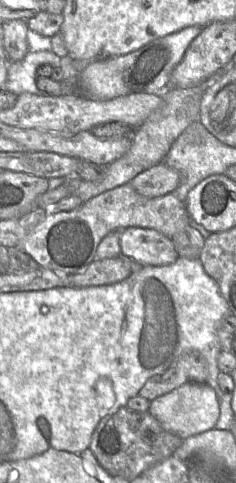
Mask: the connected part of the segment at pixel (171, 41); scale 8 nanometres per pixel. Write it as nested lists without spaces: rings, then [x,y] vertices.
[[[190,26],[164,37],[126,55],[89,62],[79,77],[79,90],[83,96],[96,100],[111,100],[135,93],[165,95],[171,89],[170,77],[182,60],[191,42],[203,27]]]

